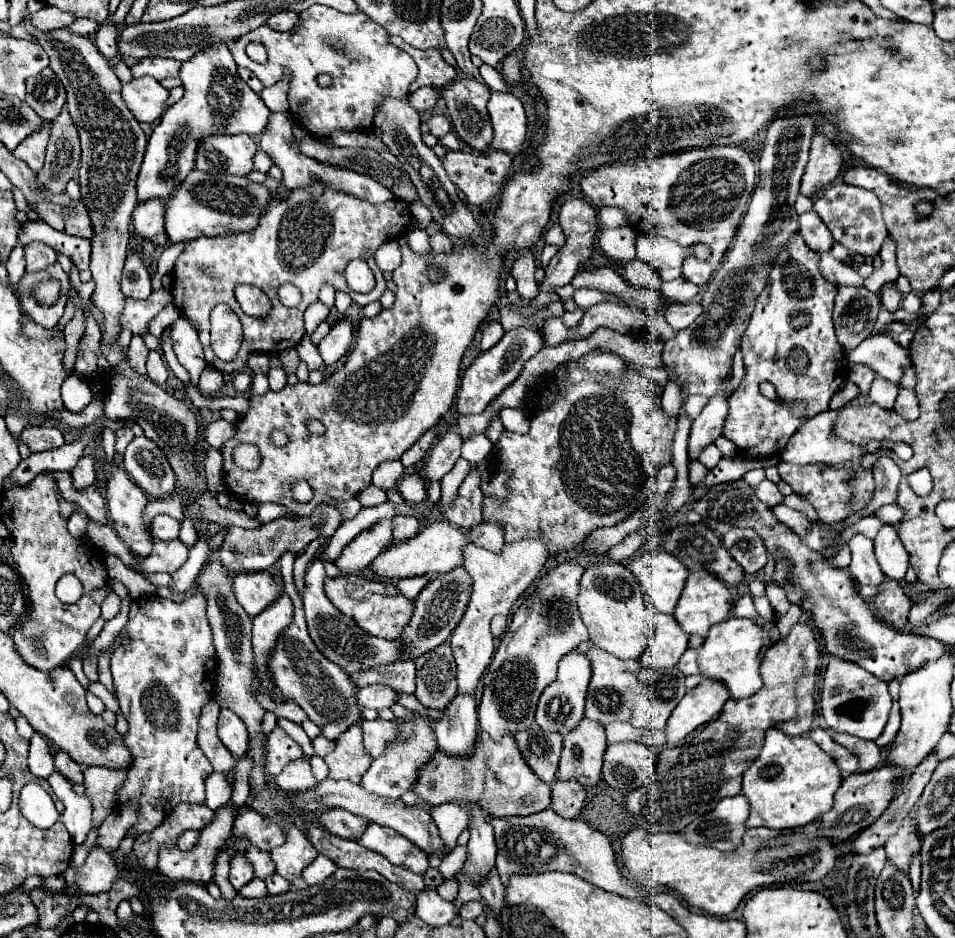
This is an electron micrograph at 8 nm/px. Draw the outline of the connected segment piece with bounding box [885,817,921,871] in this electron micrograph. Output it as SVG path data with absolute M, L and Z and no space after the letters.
M907 817L907 819L903 819L899 831L897 831L891 839L887 839L885 851L887 851L889 861L891 861L895 867L899 867L899 869L903 869L903 871L909 869L909 859L911 859L911 857L915 855L915 851L921 847L921 837L919 837L917 833L919 833L919 831L915 831L913 819Z

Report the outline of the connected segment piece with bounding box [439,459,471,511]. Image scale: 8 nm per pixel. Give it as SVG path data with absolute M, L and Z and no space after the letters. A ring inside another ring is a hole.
M459 459L459 461L455 463L455 467L441 479L441 493L443 493L443 497L441 497L441 501L439 501L439 509L441 509L441 511L445 511L445 507L453 501L457 487L459 487L461 481L469 475L469 471L471 471L471 465L469 465L465 459Z

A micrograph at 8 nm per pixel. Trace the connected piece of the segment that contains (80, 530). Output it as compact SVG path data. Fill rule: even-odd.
M73 513L71 515L71 519L69 519L69 523L67 523L67 529L69 529L69 533L73 535L73 537L85 537L85 527L87 527L87 519L85 519L85 515L77 515L77 513Z

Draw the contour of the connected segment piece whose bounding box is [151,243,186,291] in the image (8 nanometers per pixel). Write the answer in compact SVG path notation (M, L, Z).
M186 243L172 244L163 251L157 262L156 272L152 275L151 282L153 291L157 291L162 287L161 279L173 269L174 263L178 258L177 256L183 251L185 245Z

